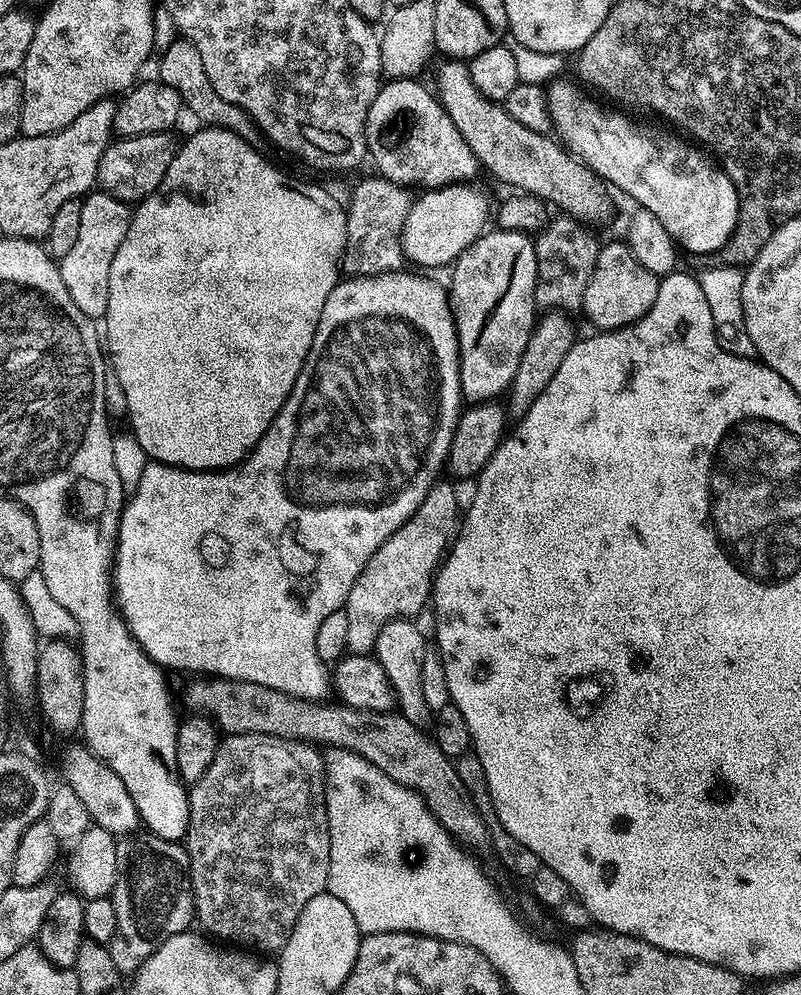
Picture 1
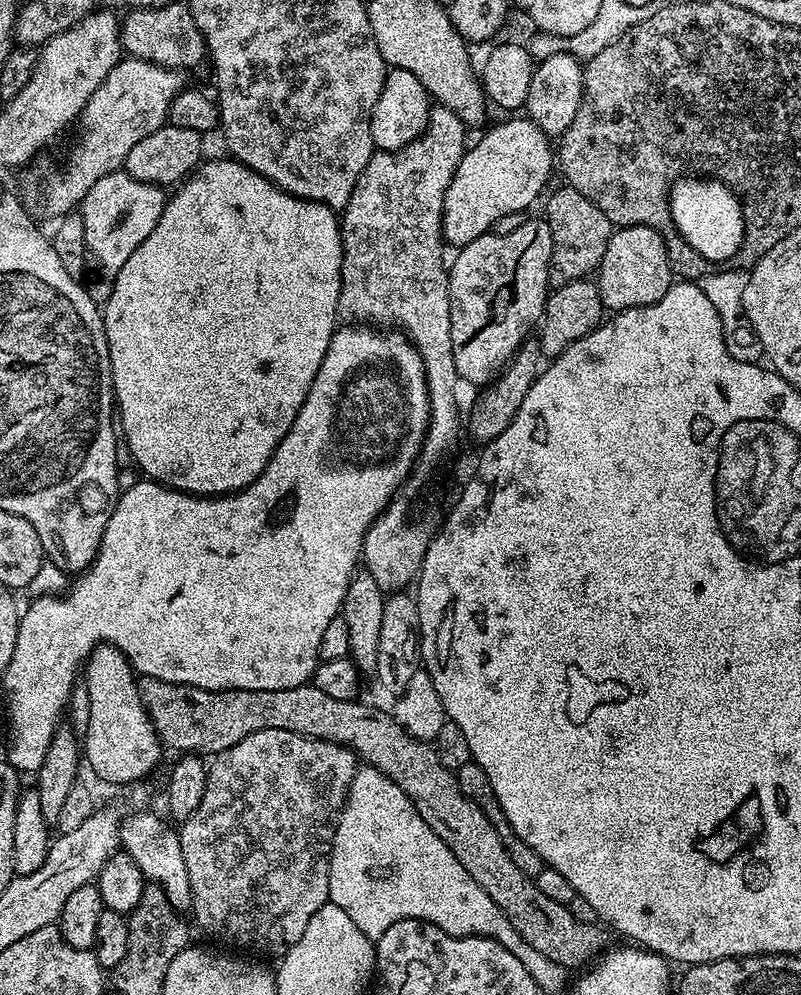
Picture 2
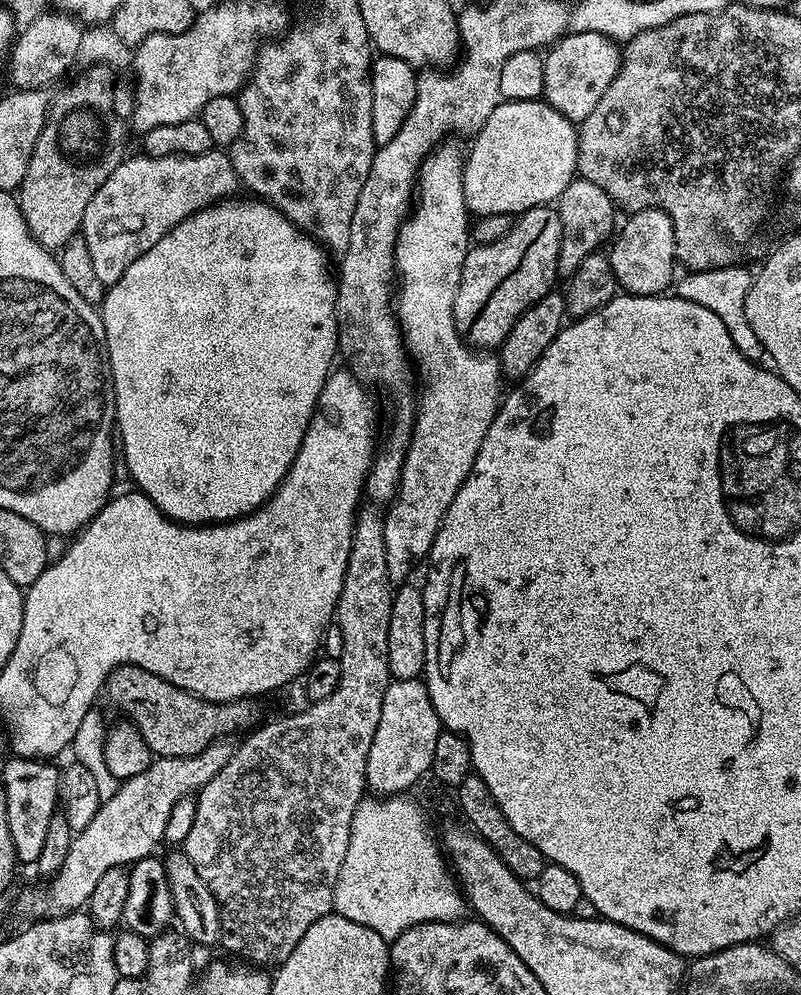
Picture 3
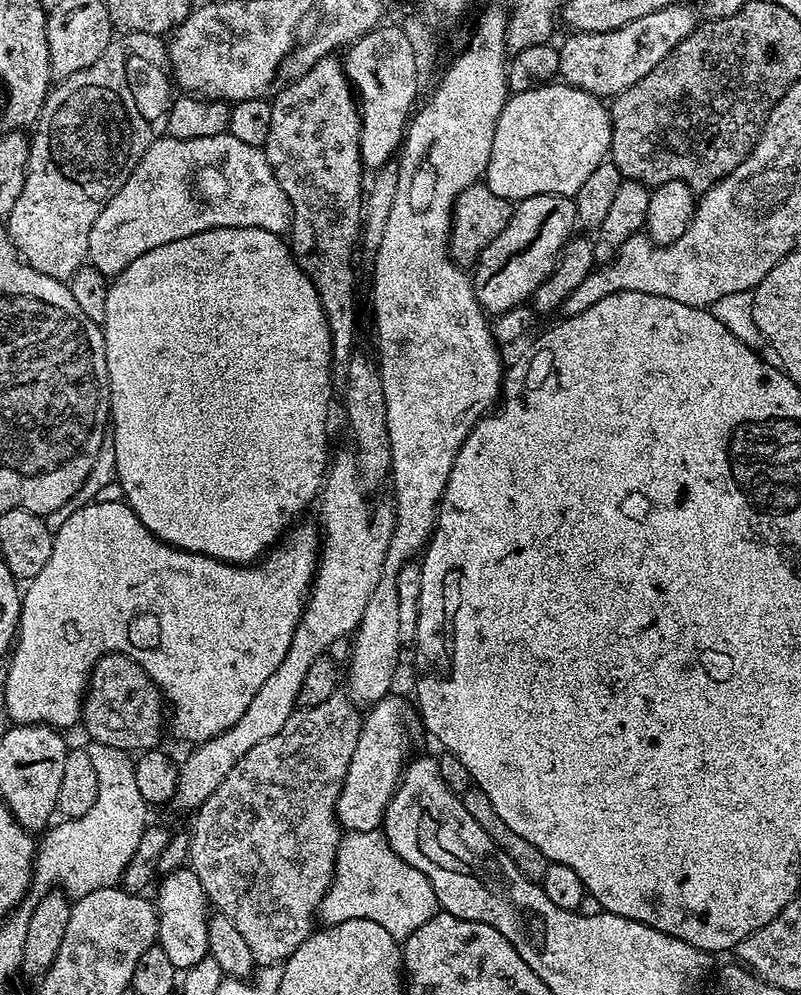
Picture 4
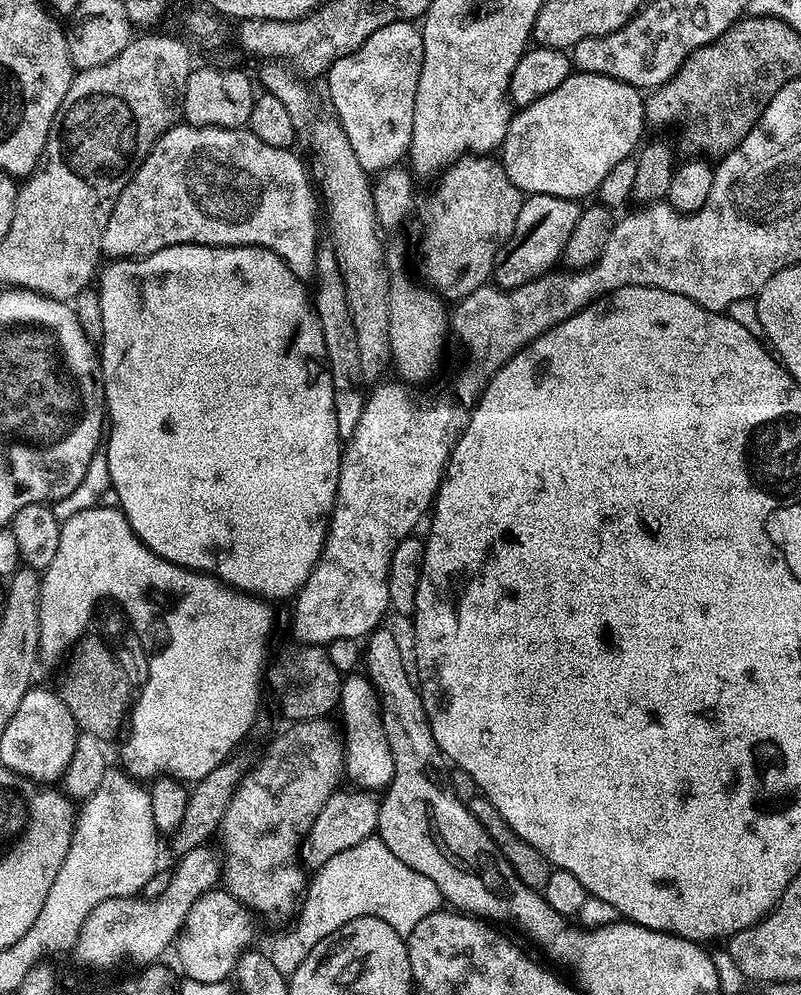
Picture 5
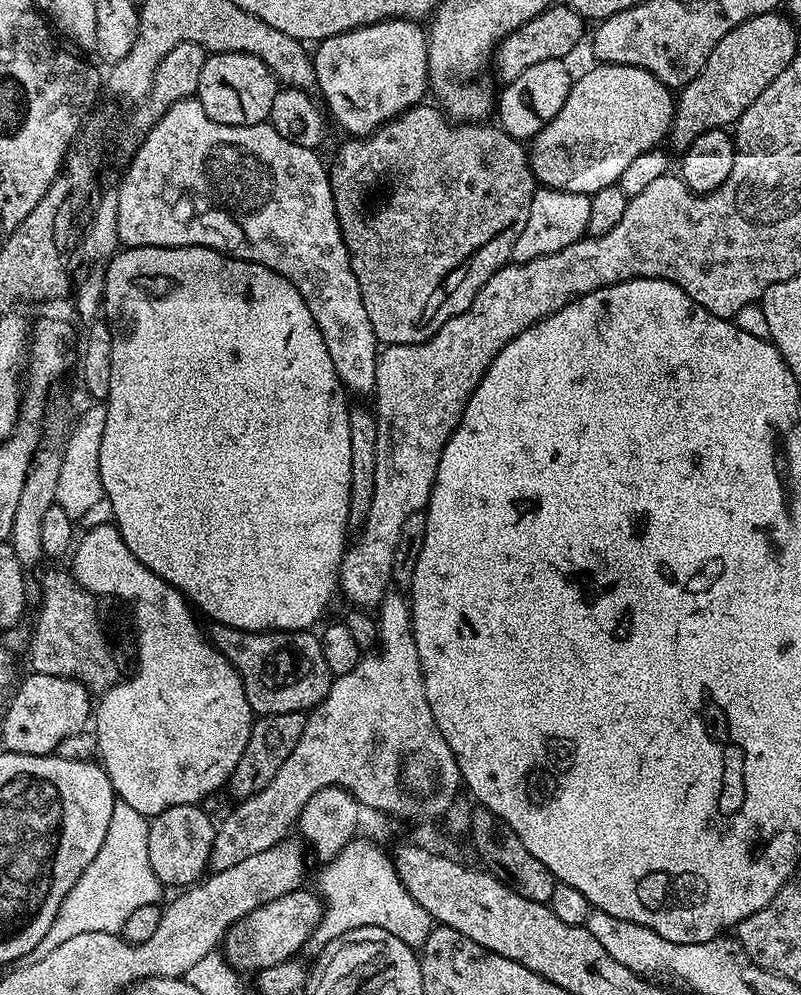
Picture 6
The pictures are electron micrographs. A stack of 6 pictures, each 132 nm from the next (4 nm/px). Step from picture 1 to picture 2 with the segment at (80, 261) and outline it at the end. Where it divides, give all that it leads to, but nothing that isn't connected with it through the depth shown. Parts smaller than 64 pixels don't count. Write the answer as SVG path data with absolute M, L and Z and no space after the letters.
M123 170L106 174L90 186L82 201L82 215L86 226L87 267L96 275L92 285L89 283L86 288L93 300L107 301L122 266L126 266L126 258L154 230L165 203L166 192L161 185L138 182Z

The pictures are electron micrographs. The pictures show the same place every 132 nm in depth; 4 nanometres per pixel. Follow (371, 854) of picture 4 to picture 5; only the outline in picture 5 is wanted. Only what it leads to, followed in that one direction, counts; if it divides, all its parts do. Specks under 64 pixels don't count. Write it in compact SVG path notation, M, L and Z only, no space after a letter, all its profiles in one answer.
M379 838L363 840L358 846L350 846L350 850L342 850L342 854L334 854L326 866L315 869L313 876L316 877L307 881L306 895L298 908L300 917L296 920L296 928L290 929L285 936L274 937L272 945L266 948L270 962L274 962L278 974L285 978L290 978L294 970L302 966L302 958L306 958L322 938L334 934L354 918L382 918L382 922L394 926L397 934L406 938L426 914L434 914L442 908L438 886L434 886L426 874L410 870L402 858L394 858L394 850Z

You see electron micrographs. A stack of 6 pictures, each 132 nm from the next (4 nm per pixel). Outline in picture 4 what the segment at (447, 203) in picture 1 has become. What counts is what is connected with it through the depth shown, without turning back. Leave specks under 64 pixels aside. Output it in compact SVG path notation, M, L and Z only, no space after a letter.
M563 82L543 84L541 88L509 95L504 103L498 126L494 130L494 146L490 146L490 162L486 183L498 198L519 202L542 194L575 197L576 191L594 174L599 164L609 159L612 150L612 114L605 101Z

